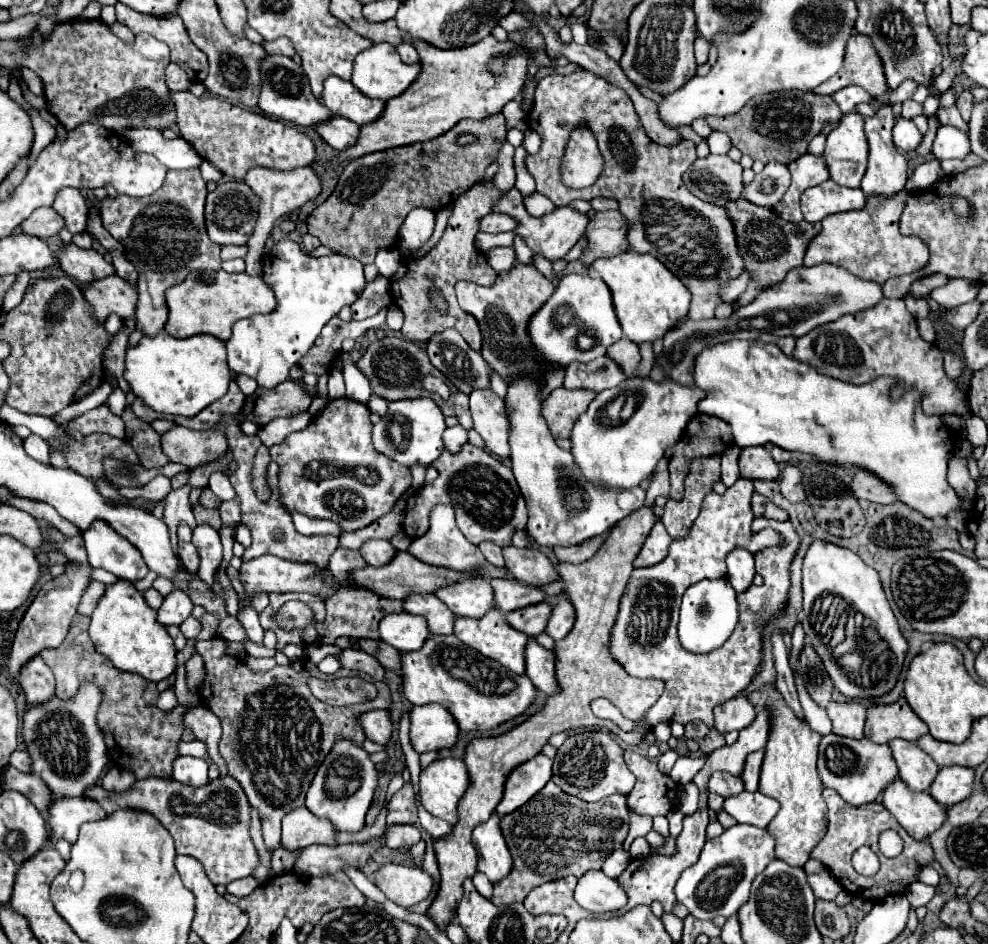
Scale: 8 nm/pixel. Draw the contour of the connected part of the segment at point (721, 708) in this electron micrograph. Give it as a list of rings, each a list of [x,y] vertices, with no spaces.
[[[736,695],[730,701],[726,701],[724,705],[718,705],[714,709],[714,715],[716,715],[714,729],[718,733],[726,735],[730,731],[740,731],[740,729],[748,727],[756,717],[756,709],[754,709],[754,705],[750,705],[746,695]]]

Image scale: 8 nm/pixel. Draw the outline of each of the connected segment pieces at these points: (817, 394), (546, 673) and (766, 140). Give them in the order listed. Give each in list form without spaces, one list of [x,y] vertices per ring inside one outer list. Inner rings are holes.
[[[722,341],[704,347],[696,355],[694,383],[706,393],[698,403],[698,411],[720,417],[732,427],[734,443],[738,447],[774,443],[788,451],[812,453],[824,463],[832,465],[856,465],[876,473],[890,483],[900,501],[912,509],[924,513],[928,519],[946,517],[950,511],[962,509],[962,499],[946,481],[946,461],[950,459],[952,439],[948,425],[942,425],[938,415],[926,417],[920,409],[920,395],[916,391],[904,393],[898,403],[890,401],[892,379],[880,377],[872,383],[852,385],[840,379],[820,375],[806,363],[784,355],[776,345],[758,341]]]
[[[534,637],[528,639],[526,645],[526,675],[532,679],[534,687],[544,691],[546,695],[556,693],[556,677],[554,677],[554,653],[544,649]]]
[[[780,91],[752,97],[752,101],[748,101],[748,105],[740,109],[740,113],[726,117],[706,117],[706,123],[716,131],[724,131],[742,155],[750,155],[752,159],[760,159],[762,163],[768,163],[772,159],[790,163],[806,153],[810,139],[818,135],[826,123],[836,123],[840,117],[842,111],[828,95]]]

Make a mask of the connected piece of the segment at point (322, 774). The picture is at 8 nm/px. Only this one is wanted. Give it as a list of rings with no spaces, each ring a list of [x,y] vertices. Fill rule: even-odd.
[[[340,741],[332,747],[330,755],[320,765],[320,769],[308,789],[306,807],[316,817],[326,817],[328,821],[332,821],[334,829],[358,833],[360,827],[364,827],[364,817],[366,817],[366,811],[374,797],[376,779],[378,779],[376,767],[368,759],[368,753],[362,747],[352,745],[350,741]]]

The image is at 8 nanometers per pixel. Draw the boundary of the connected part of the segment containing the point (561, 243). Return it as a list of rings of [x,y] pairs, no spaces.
[[[512,187],[496,205],[494,211],[500,213],[508,213],[510,217],[514,217],[518,221],[516,233],[520,237],[524,237],[526,245],[536,253],[536,255],[544,255],[548,261],[558,261],[562,259],[574,245],[576,241],[586,233],[586,225],[588,225],[588,217],[574,211],[572,207],[556,207],[552,213],[544,215],[544,217],[532,217],[526,213],[524,205],[522,205],[522,197],[520,191],[516,187]]]

